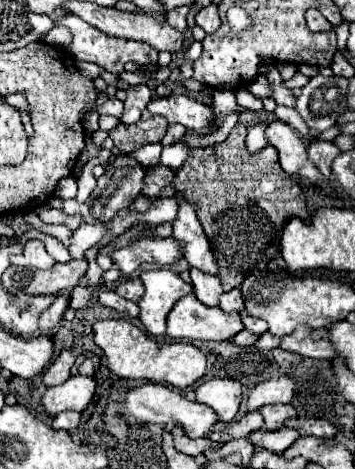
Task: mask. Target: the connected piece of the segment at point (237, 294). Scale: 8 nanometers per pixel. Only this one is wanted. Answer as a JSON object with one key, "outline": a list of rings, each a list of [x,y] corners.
{"outline":[[[231,289],[229,293],[223,293],[219,299],[219,307],[223,311],[243,311],[243,299],[241,299],[241,291],[239,289]]]}

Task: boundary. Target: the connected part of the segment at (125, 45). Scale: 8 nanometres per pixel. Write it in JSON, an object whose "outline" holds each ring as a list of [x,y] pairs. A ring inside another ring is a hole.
{"outline":[[[63,15],[59,21],[55,21],[55,25],[63,25],[71,31],[73,41],[69,45],[69,53],[75,59],[83,59],[83,61],[91,61],[97,63],[99,67],[111,71],[111,73],[121,73],[123,65],[133,61],[137,65],[155,65],[157,63],[157,51],[147,45],[147,43],[139,43],[139,41],[129,41],[129,39],[119,39],[119,37],[109,37],[103,35],[99,29],[91,27],[89,23],[85,23],[83,19],[75,17],[75,15]]]}

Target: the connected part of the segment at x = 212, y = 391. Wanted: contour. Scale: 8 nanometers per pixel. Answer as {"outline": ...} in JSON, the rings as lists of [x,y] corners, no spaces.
{"outline":[[[211,379],[195,389],[195,401],[211,407],[219,421],[233,421],[241,403],[241,383],[233,379]]]}

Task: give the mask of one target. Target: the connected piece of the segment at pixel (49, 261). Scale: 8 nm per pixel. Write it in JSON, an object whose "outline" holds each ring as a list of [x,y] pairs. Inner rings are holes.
{"outline":[[[31,239],[25,243],[23,253],[13,257],[13,265],[21,265],[21,267],[33,265],[33,269],[49,269],[55,265],[55,259],[45,251],[39,239]]]}

